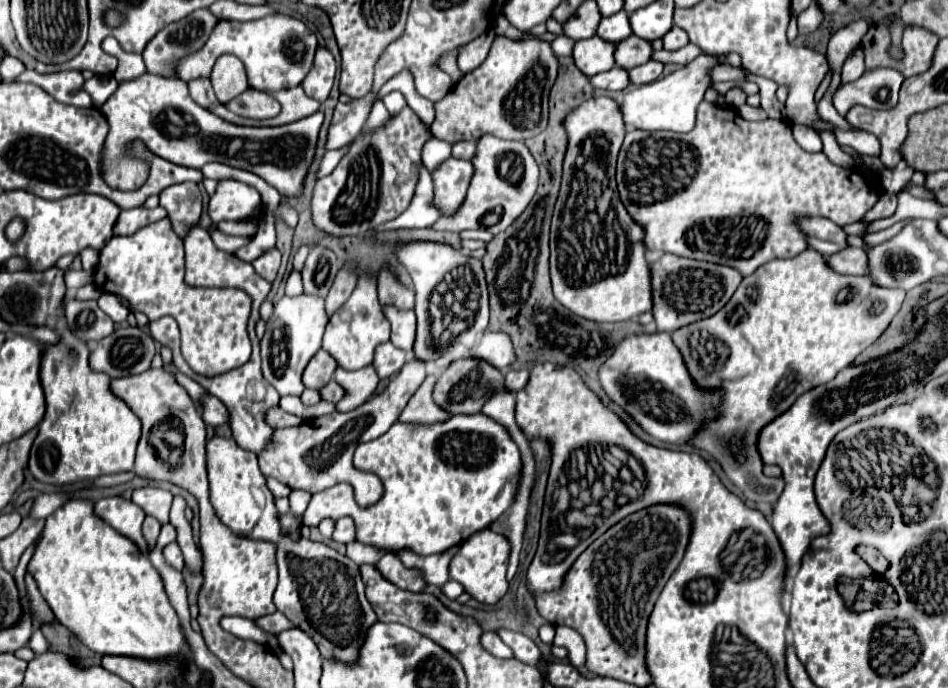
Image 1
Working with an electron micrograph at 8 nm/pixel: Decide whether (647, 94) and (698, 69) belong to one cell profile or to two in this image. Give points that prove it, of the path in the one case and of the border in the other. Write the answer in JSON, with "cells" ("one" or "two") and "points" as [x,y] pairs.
{"cells":"one","points":[[674,92]]}

